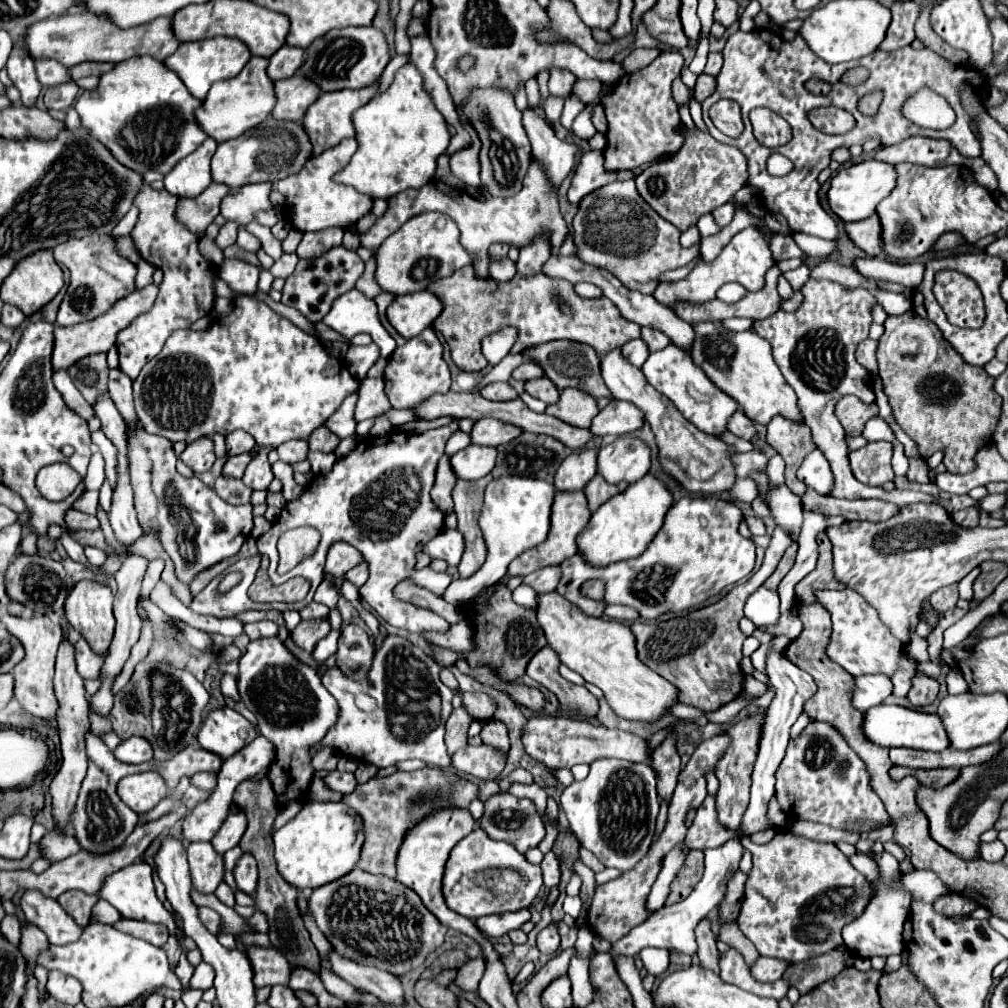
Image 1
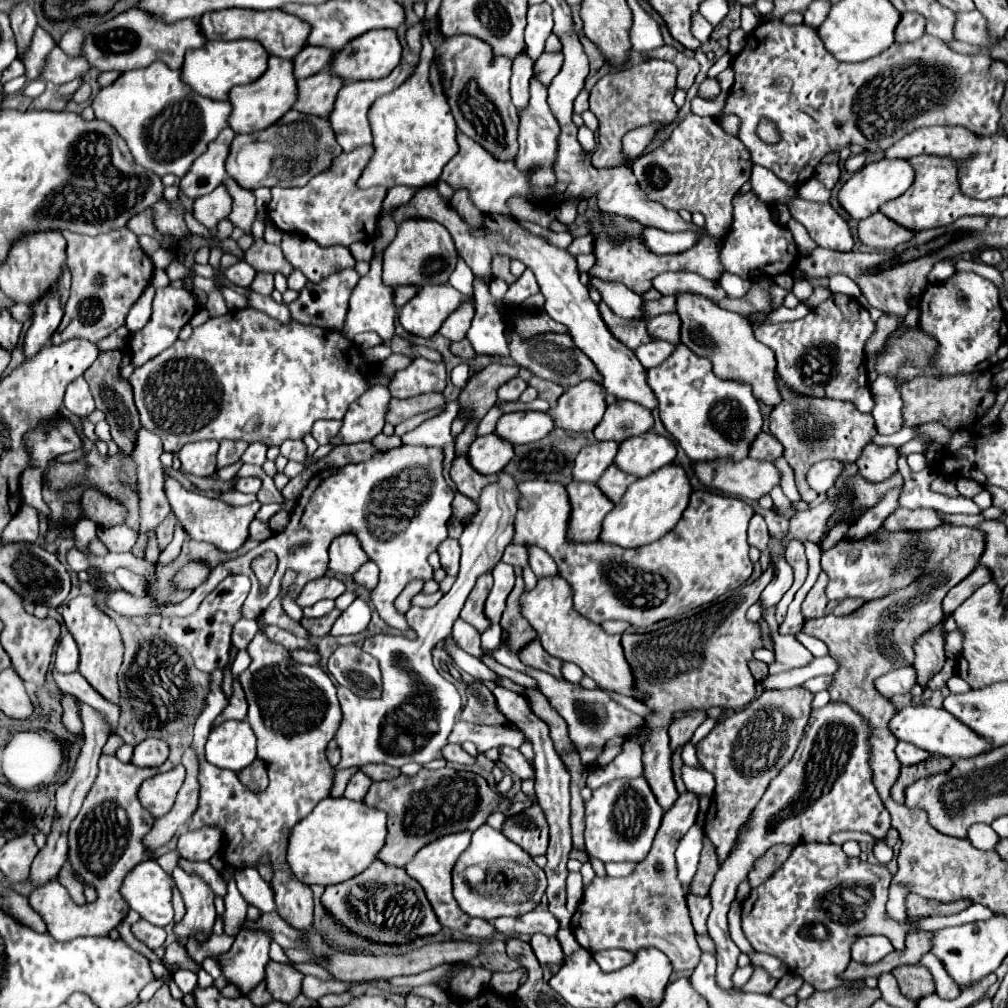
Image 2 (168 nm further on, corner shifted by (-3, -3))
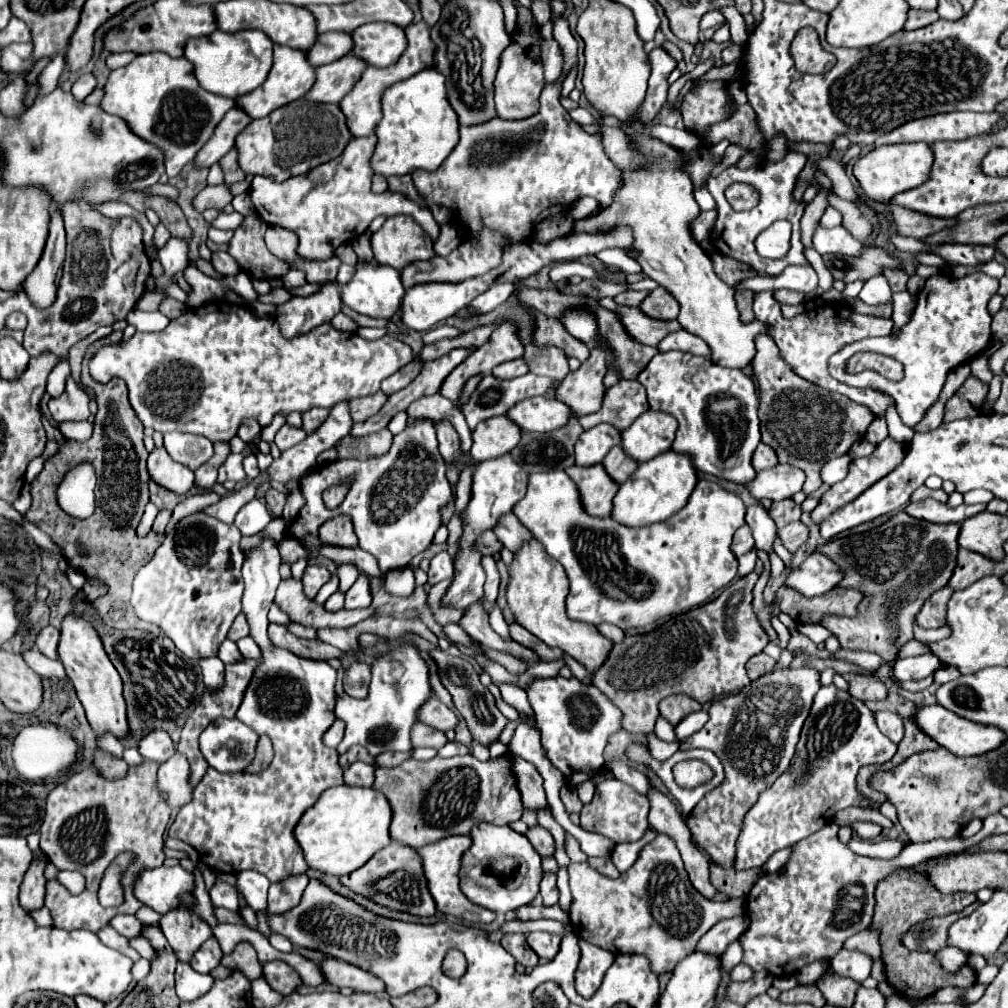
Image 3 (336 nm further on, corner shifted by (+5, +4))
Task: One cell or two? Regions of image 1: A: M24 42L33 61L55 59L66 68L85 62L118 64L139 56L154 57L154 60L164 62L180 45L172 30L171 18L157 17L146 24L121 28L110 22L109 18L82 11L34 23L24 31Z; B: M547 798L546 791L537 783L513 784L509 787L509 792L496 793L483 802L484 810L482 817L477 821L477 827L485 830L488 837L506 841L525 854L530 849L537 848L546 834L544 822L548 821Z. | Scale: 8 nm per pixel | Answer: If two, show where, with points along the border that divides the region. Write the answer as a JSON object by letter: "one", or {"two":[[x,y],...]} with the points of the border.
{"A":"one","B":{"two":[[509,791],[515,796],[527,798],[543,822]]}}

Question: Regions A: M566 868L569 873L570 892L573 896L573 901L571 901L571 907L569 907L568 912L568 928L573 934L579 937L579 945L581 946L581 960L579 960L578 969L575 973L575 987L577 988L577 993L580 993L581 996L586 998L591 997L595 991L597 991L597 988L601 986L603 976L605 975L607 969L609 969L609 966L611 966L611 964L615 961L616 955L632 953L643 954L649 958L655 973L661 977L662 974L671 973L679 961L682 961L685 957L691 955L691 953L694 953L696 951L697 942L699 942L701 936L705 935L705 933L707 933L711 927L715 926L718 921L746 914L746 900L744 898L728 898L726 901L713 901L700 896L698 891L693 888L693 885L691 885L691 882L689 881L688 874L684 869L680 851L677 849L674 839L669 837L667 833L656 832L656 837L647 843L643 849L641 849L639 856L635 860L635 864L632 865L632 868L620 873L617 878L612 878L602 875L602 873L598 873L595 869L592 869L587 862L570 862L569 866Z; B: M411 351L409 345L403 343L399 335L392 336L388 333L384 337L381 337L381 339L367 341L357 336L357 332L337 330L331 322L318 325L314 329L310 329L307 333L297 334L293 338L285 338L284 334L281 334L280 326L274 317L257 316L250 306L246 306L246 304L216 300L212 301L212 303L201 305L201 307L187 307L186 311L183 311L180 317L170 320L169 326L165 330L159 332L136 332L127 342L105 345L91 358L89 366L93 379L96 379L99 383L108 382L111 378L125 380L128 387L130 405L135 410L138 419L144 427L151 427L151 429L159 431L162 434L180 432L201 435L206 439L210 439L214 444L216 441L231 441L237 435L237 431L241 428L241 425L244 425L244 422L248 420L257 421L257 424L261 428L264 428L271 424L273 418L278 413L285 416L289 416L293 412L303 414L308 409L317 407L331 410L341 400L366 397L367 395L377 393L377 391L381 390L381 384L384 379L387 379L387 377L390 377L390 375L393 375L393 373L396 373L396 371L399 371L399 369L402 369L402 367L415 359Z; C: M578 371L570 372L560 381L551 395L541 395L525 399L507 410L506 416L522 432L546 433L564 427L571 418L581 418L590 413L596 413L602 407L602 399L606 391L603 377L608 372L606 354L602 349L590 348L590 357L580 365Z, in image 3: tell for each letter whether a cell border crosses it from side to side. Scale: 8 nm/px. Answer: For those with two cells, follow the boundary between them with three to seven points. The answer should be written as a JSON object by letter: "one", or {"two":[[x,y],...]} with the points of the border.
{"A":{"two":[[580,940],[583,939],[589,943],[596,944],[610,950],[615,955]]},"B":"one","C":{"two":[[552,394],[571,411],[572,417]]}}

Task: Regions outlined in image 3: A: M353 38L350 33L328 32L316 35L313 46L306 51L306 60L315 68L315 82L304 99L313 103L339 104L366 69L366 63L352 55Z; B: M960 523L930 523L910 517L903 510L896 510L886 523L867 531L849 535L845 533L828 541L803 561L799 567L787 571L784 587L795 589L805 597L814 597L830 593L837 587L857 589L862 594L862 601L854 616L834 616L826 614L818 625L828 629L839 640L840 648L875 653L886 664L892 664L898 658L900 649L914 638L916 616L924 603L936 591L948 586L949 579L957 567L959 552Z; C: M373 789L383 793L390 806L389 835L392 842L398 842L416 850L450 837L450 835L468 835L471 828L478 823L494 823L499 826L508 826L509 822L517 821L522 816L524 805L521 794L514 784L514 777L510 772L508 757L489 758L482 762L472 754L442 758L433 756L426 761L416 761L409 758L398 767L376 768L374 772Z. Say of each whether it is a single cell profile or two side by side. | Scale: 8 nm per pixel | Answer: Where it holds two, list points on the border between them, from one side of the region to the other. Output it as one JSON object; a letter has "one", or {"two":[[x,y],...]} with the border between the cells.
{"A":{"two":[[350,53],[326,64],[320,64],[315,68]]},"B":{"two":[[817,549],[827,553],[838,564],[843,573],[840,585]]},"C":"one"}

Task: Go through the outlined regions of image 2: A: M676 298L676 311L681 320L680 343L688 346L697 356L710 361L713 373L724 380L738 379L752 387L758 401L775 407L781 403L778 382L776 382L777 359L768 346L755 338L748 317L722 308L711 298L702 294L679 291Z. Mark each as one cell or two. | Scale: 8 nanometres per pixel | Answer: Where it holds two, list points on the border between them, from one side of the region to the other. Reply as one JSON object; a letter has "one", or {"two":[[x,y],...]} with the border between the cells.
{"A":"one"}

